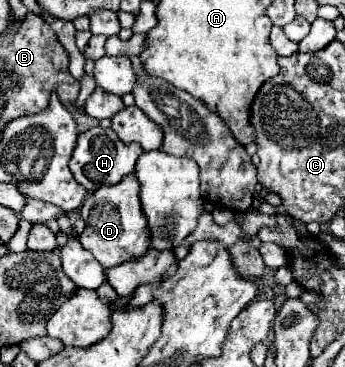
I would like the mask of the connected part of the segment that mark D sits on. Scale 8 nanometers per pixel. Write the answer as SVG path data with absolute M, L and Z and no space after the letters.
M134 174L124 176L118 184L108 184L88 194L80 210L86 222L86 230L80 234L80 242L104 268L134 256L142 256L148 250L148 230L144 228L144 214L140 212L138 184Z

